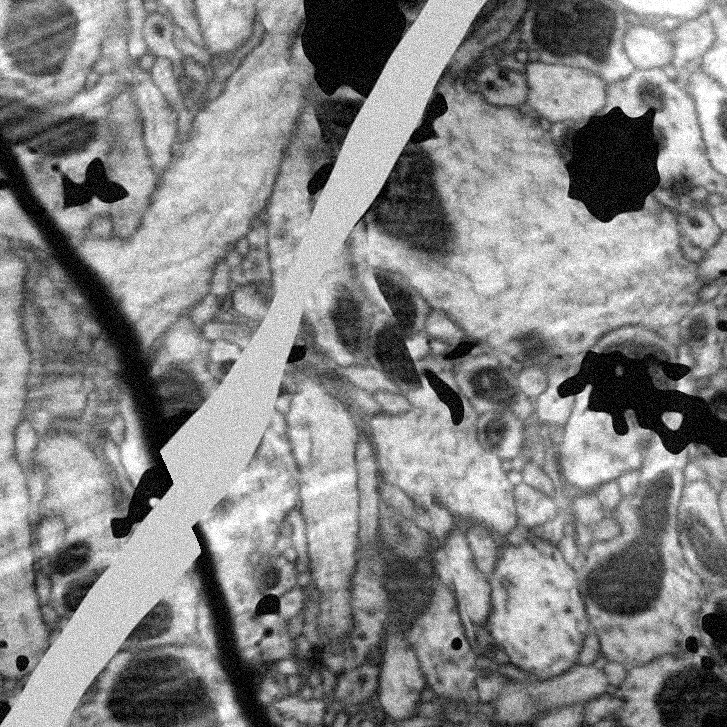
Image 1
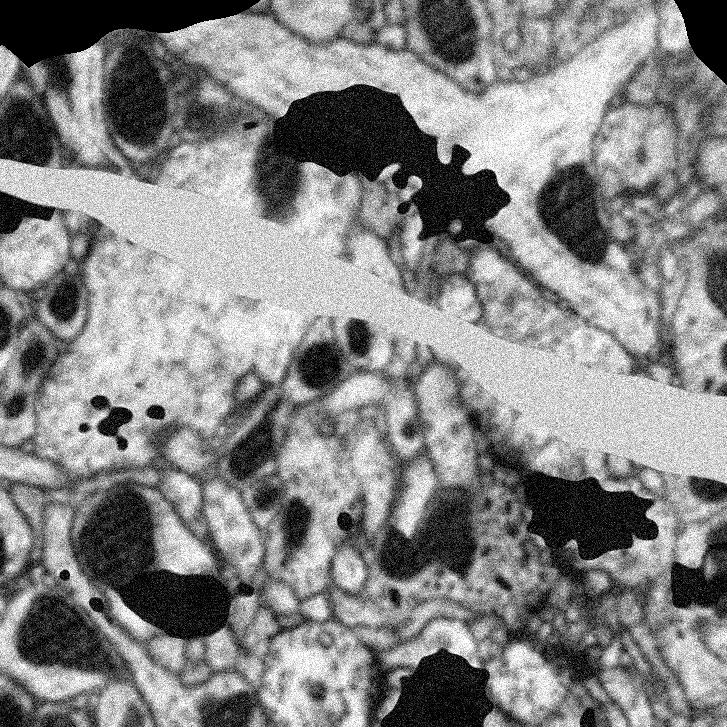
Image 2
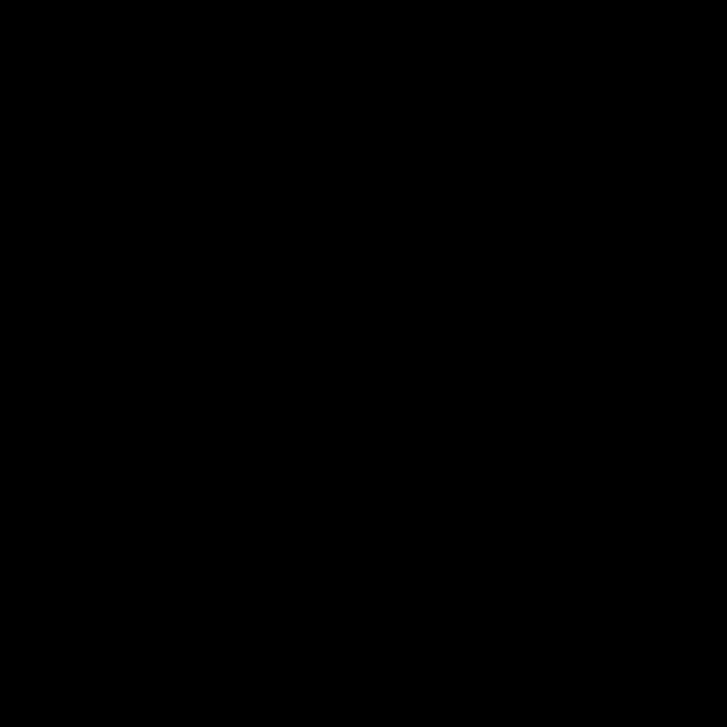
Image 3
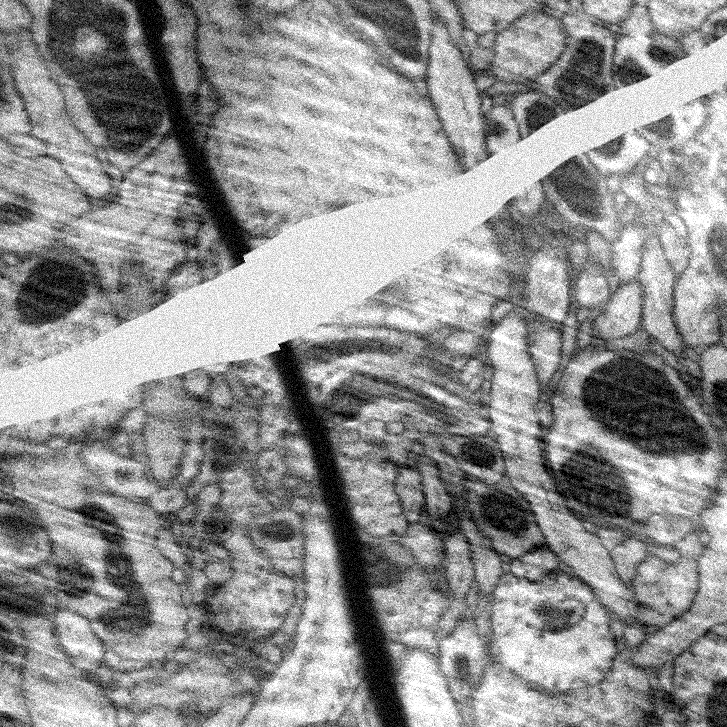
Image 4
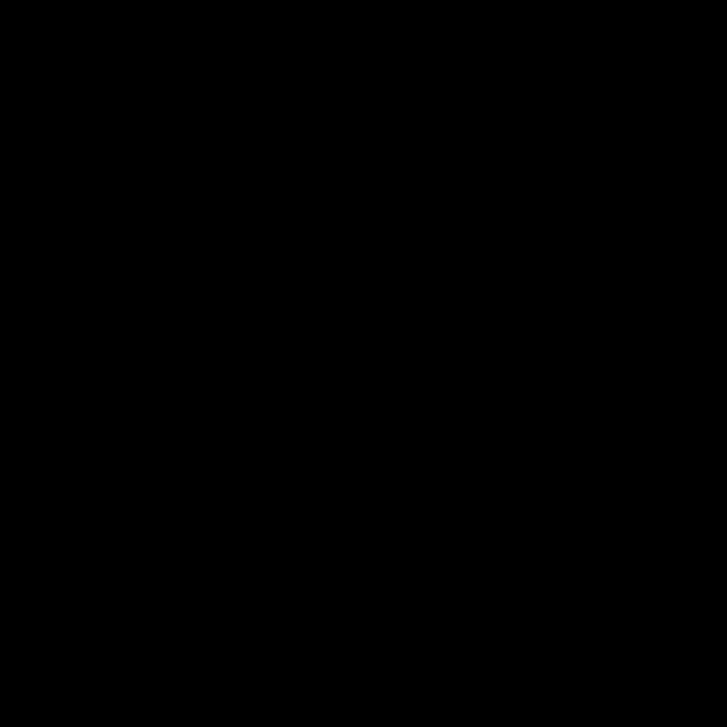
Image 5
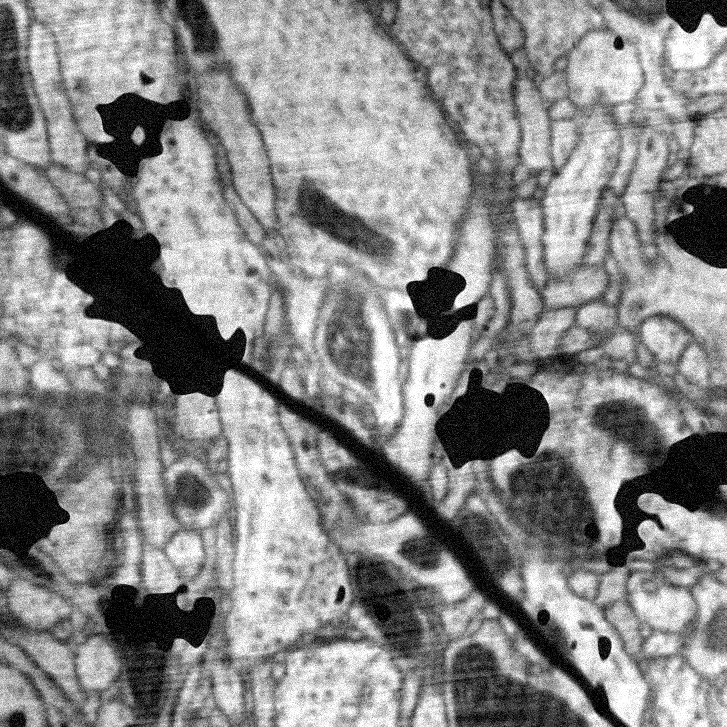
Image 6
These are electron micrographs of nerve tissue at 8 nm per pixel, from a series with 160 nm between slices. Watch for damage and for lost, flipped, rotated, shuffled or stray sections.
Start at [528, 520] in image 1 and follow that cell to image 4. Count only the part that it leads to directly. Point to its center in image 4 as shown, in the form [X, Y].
[536, 565]

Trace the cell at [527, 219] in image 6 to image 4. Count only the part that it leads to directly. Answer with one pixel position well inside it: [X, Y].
[504, 141]

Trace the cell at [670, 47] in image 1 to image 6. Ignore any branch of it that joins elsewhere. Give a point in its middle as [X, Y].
[700, 35]

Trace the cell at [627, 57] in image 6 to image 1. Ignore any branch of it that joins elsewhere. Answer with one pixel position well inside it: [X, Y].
[558, 92]

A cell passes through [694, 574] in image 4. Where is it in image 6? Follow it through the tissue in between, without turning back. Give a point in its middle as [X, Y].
[622, 615]

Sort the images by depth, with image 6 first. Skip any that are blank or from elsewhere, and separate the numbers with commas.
6, 4, 2, 1

